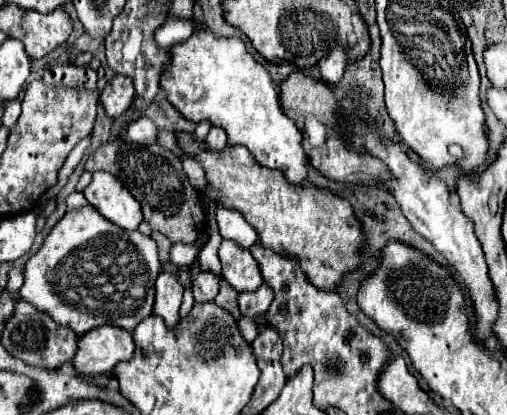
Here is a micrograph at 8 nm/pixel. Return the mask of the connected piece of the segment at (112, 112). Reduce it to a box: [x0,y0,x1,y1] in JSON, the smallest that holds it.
[99,75,135,119]

